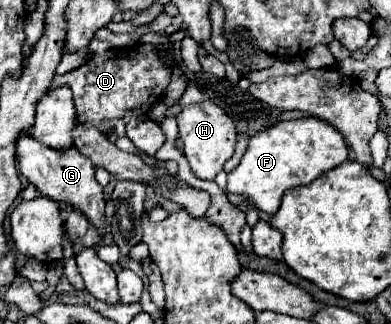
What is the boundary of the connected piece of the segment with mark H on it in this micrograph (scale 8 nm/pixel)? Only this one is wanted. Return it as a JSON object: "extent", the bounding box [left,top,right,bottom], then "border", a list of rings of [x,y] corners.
{"extent":[176,101,236,179],"border":[[[212,101],[184,105],[176,121],[180,129],[180,139],[184,143],[184,153],[194,175],[200,179],[214,179],[234,153],[234,145],[236,145],[234,121]]]}

